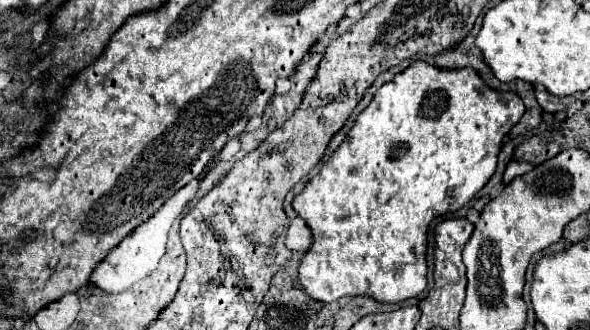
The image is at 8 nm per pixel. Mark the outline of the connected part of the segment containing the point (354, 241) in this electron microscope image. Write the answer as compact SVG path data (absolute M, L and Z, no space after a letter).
M415 61L405 71L397 73L389 83L381 85L377 89L373 101L369 103L369 107L357 117L347 139L339 145L339 149L331 155L331 159L321 167L319 175L315 175L307 183L307 187L293 199L293 209L311 227L313 239L315 239L311 249L305 253L301 267L299 267L299 279L303 283L305 293L315 301L325 301L325 303L337 301L345 295L369 295L369 297L383 301L383 303L401 303L405 299L411 299L411 297L417 297L419 293L423 293L427 287L427 259L425 259L425 255L427 255L427 231L429 231L431 221L439 215L461 209L465 203L469 203L485 187L485 183L495 173L497 155L501 151L503 137L523 117L523 113L525 113L525 105L517 93L513 93L513 91L501 93L501 91L491 89L473 67L447 71L447 69L439 69L435 65L429 65L427 61Z

